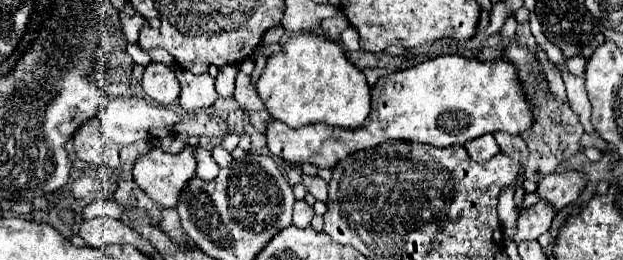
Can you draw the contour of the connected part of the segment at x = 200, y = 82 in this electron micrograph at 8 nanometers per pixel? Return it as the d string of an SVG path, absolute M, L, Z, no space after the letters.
M178 68L176 76L182 86L180 106L184 108L184 112L204 112L216 102L218 94L214 90L214 78L210 74L194 76L188 70Z

